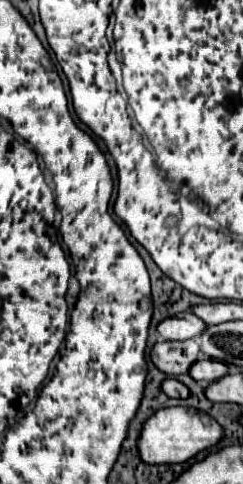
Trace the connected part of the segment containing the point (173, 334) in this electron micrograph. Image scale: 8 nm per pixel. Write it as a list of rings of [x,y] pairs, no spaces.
[[[194,313],[174,315],[158,325],[158,333],[168,341],[186,341],[198,337],[206,329],[206,323],[198,319]]]

